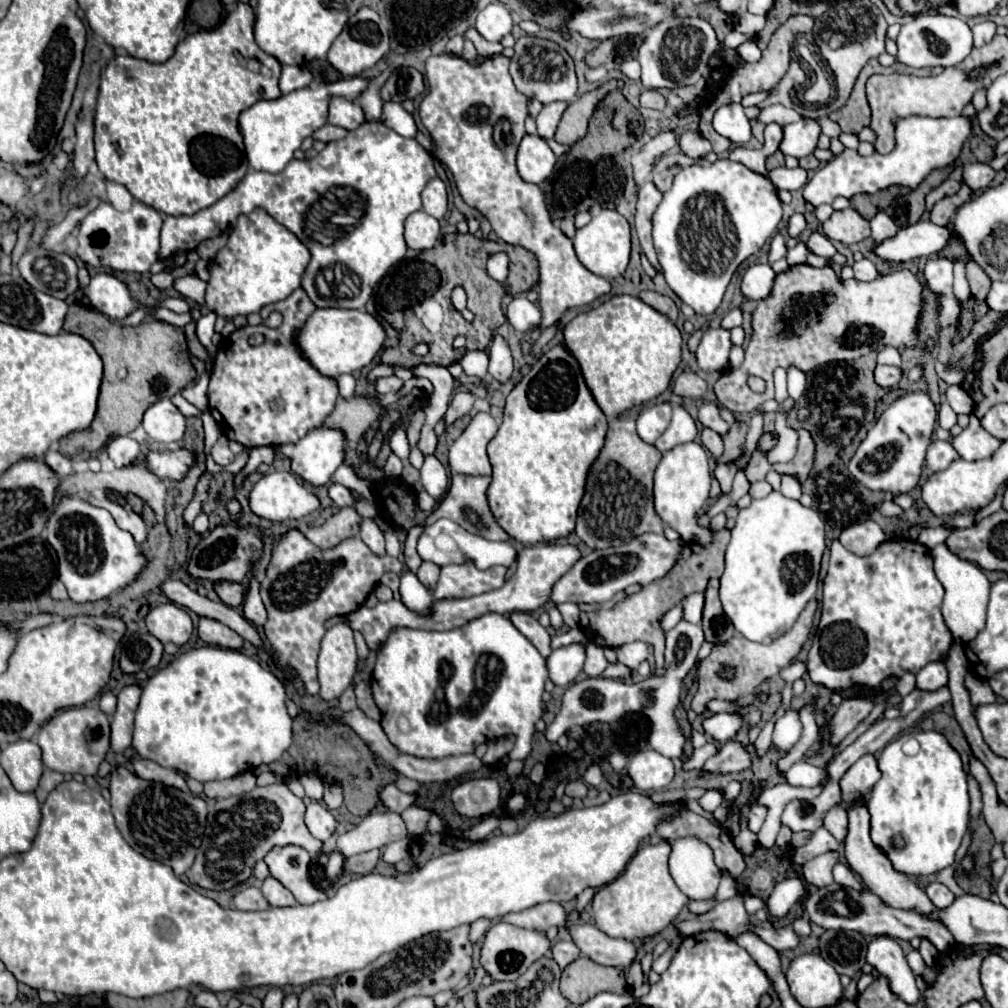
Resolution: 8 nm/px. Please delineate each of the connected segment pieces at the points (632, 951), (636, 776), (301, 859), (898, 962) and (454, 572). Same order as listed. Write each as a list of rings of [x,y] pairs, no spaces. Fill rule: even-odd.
[[[572,925],[570,933],[578,949],[600,965],[624,969],[635,960],[637,946],[634,942],[611,938],[594,925]]]
[[[646,749],[630,759],[628,775],[640,791],[658,791],[670,785],[676,775],[676,767],[672,759],[656,753],[654,749]]]
[[[300,847],[272,849],[264,861],[270,867],[270,875],[276,877],[294,897],[298,905],[312,905],[328,899],[322,889],[316,889],[308,879],[310,853]]]
[[[876,937],[868,943],[866,961],[882,975],[890,979],[890,989],[906,1003],[916,1003],[920,991],[914,981],[914,973],[906,963],[906,957],[892,937]]]
[[[472,563],[462,565],[444,565],[440,569],[440,581],[434,589],[436,599],[450,597],[472,597],[504,585],[506,567],[490,567],[478,571]]]

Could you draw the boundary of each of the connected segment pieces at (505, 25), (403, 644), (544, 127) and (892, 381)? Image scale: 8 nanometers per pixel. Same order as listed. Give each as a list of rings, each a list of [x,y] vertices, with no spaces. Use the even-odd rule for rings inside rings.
[[[494,1],[486,9],[482,9],[476,19],[476,29],[488,41],[500,41],[504,35],[508,35],[512,31],[512,25],[514,25],[514,21],[512,21],[510,11],[498,1]]]
[[[486,613],[484,617],[476,617],[468,621],[468,625],[450,631],[392,629],[378,651],[376,667],[372,671],[372,693],[382,711],[382,727],[388,739],[402,753],[442,759],[474,753],[476,745],[490,741],[490,737],[512,733],[516,735],[516,742],[508,756],[512,760],[525,760],[532,750],[534,723],[544,715],[542,691],[546,677],[546,659],[512,625],[512,621],[500,613]]]
[[[560,101],[544,105],[544,109],[540,111],[540,115],[536,117],[538,135],[544,137],[546,141],[554,139],[554,133],[558,129],[558,123],[560,123],[560,117],[562,117],[564,111],[566,111],[566,103],[560,103]]]
[[[878,365],[874,371],[876,383],[884,389],[892,389],[894,385],[898,385],[898,381],[902,379],[902,369],[900,367],[888,367],[888,365]]]

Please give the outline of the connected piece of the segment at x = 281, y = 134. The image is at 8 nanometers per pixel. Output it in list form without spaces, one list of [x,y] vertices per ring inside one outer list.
[[[362,75],[338,79],[334,83],[322,83],[318,87],[304,87],[298,91],[292,91],[288,95],[282,95],[274,101],[258,101],[244,113],[240,113],[238,125],[240,133],[244,135],[246,145],[246,157],[252,169],[256,171],[268,171],[268,173],[280,173],[286,163],[294,157],[294,151],[300,149],[300,143],[310,137],[316,129],[326,125],[328,119],[328,101],[332,97],[346,97],[348,101],[358,101],[360,95],[368,89],[370,79]]]

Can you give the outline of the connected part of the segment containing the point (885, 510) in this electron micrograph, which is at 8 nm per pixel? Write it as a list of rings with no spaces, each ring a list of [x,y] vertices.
[[[890,499],[880,501],[880,503],[878,503],[878,511],[880,511],[880,515],[884,515],[884,517],[892,517],[892,515],[900,515],[900,513],[902,513],[902,509],[900,509],[896,503],[892,503]]]

